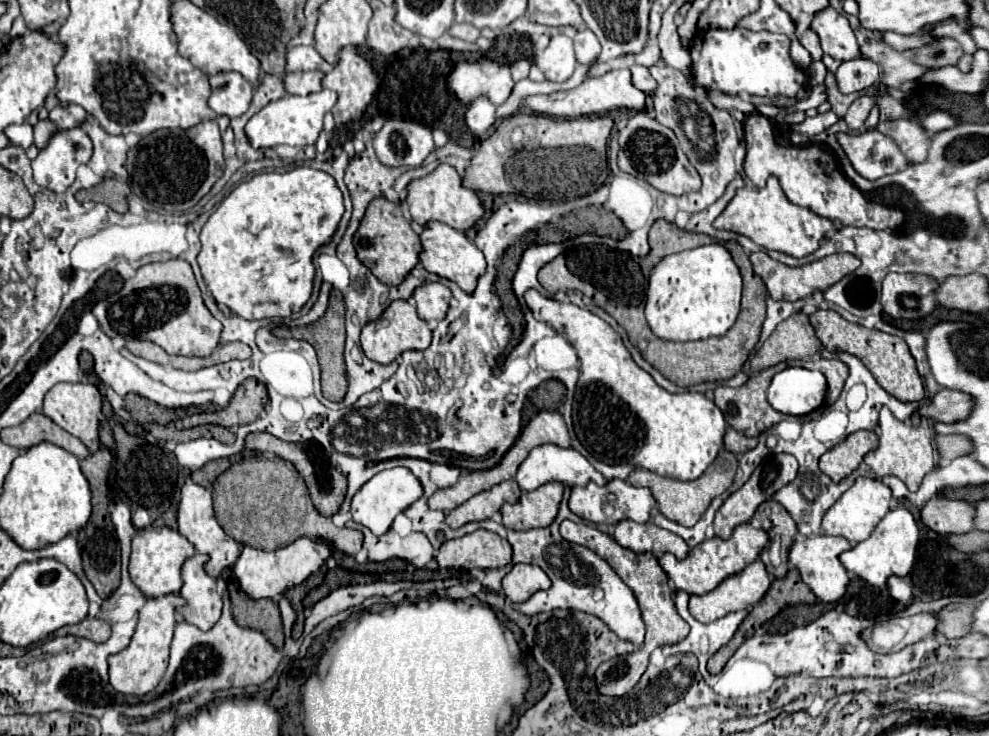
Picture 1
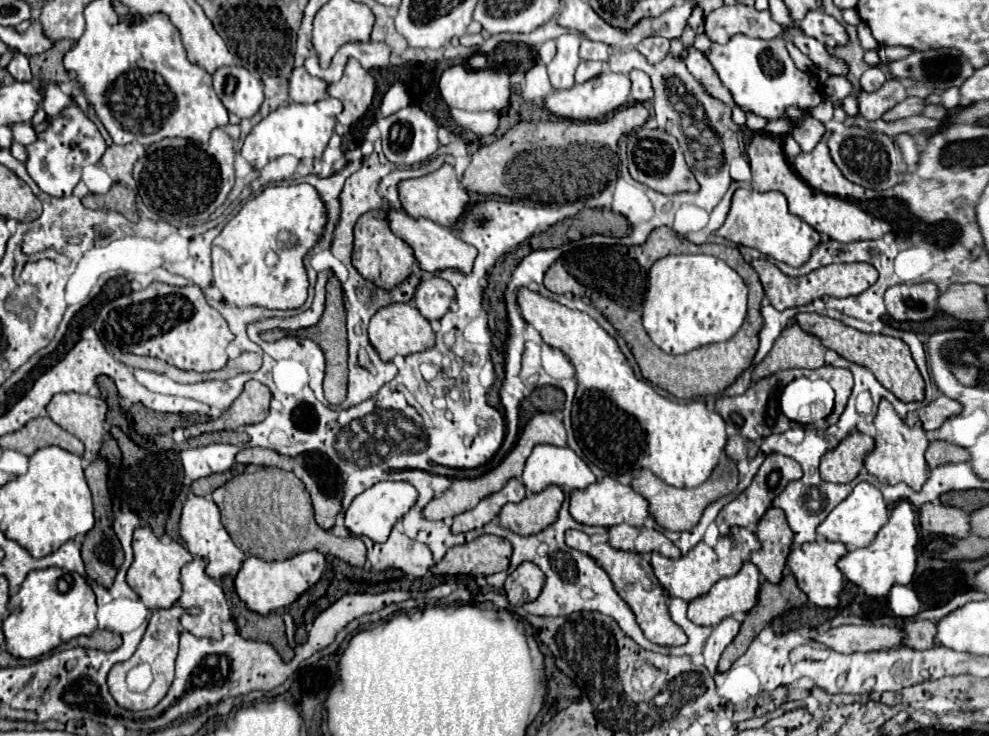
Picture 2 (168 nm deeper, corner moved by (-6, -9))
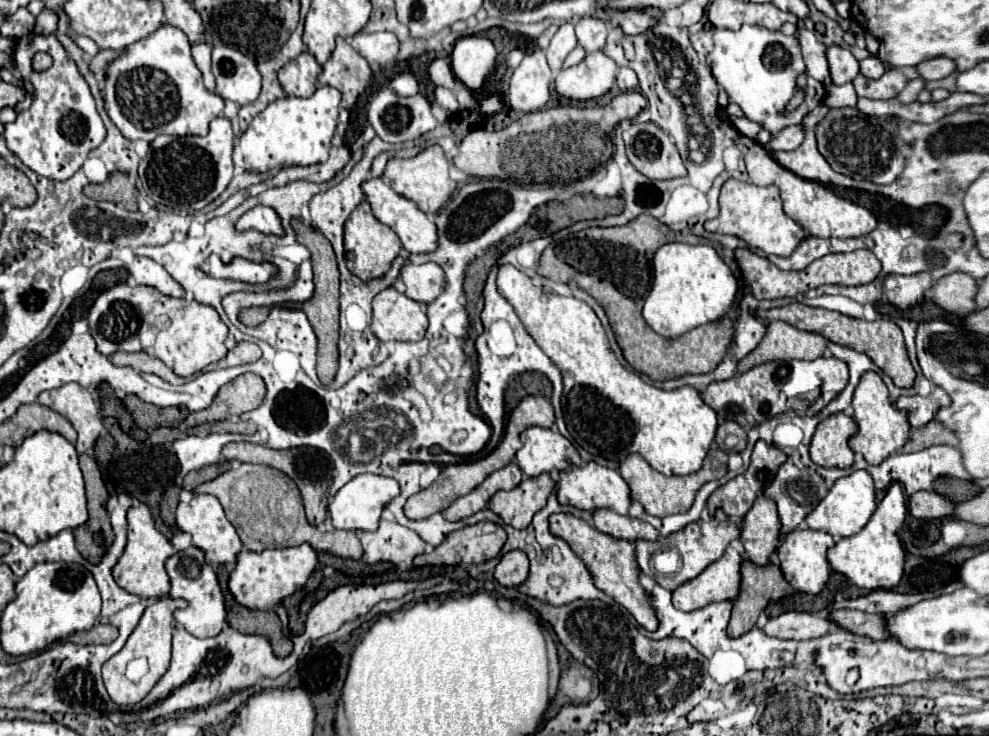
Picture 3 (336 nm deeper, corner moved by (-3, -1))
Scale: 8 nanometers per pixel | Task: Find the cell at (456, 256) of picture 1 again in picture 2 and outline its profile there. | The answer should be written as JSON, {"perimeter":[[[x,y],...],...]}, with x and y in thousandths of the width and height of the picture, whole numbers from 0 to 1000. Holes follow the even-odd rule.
{"perimeter":[[[392,284],[392,298],[394,298],[396,314],[417,336],[425,365],[435,368],[435,371],[449,368],[449,365],[461,365],[465,371],[477,368],[477,360],[481,352],[481,338],[477,333],[465,327],[465,322],[457,311],[445,308],[443,303],[439,303],[435,298],[417,298],[411,289],[404,289],[398,284]]]}

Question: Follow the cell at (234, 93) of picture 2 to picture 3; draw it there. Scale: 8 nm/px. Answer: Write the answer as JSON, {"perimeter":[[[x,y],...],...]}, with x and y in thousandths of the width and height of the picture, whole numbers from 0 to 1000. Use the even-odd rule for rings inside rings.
{"perimeter":[[[221,61],[215,67],[217,124],[242,143],[256,140],[264,124],[264,102],[258,86],[242,67]]]}

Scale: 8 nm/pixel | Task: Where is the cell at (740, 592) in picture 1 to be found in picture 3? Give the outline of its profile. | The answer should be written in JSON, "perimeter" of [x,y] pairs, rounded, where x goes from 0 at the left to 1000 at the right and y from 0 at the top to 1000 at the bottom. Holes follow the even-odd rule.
{"perimeter":[[[735,743],[729,760],[680,803],[680,825],[703,830],[721,817],[741,817],[747,806],[749,762],[749,754],[741,743]]]}

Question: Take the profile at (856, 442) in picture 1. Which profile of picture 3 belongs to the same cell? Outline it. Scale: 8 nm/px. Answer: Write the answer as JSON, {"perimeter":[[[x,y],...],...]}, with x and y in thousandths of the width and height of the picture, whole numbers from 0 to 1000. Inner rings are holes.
{"perimeter":[[[842,561],[830,577],[826,577],[824,591],[818,605],[818,618],[824,632],[856,637],[862,629],[862,613],[856,605],[858,594],[867,588],[862,567],[854,561]]]}

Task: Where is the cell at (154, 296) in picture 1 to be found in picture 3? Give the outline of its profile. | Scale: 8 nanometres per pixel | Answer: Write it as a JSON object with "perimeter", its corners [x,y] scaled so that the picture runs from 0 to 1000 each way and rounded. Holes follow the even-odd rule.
{"perimeter":[[[120,385],[106,393],[96,406],[88,433],[100,480],[114,482],[118,477],[147,477],[171,496],[181,512],[193,512],[230,482],[225,463],[232,447],[215,417],[203,414],[191,404],[167,404],[155,390],[130,390],[128,385]]]}

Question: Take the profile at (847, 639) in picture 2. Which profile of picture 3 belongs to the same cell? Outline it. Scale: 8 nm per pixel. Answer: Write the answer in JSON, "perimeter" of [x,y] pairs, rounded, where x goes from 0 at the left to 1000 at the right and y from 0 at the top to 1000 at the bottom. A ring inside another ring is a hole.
{"perimeter":[[[798,830],[778,841],[769,857],[786,868],[824,868],[838,857],[838,844],[826,833]]]}

